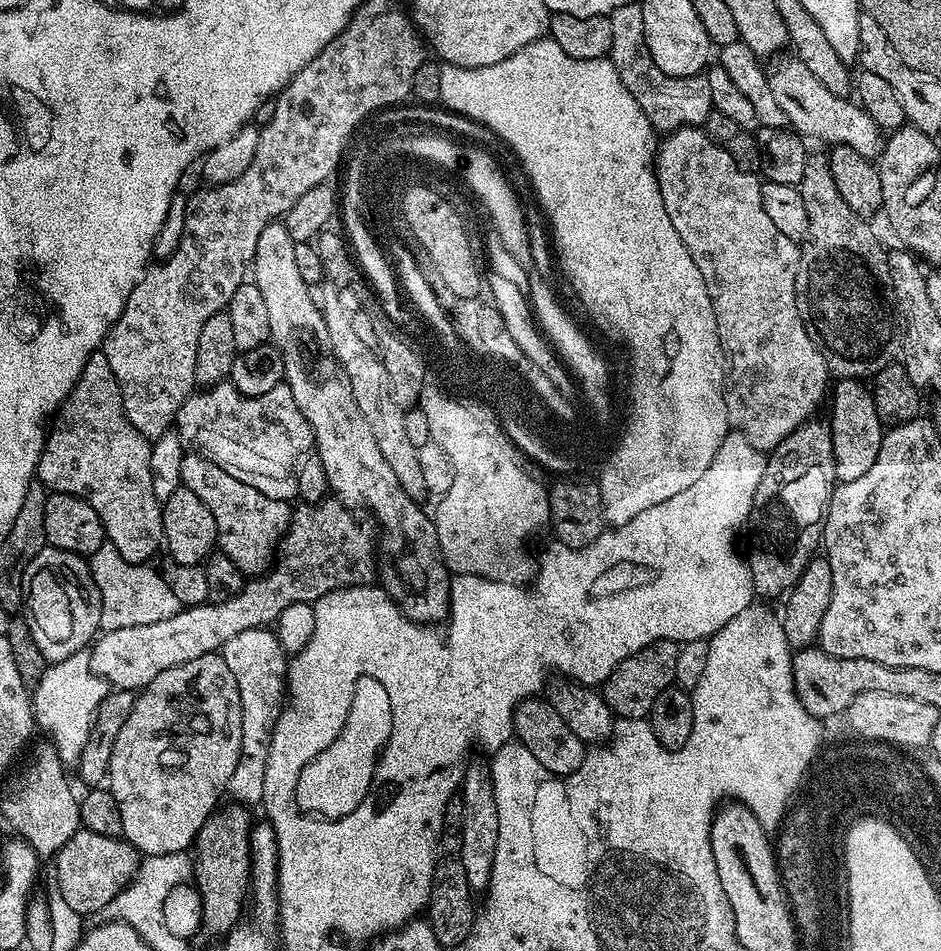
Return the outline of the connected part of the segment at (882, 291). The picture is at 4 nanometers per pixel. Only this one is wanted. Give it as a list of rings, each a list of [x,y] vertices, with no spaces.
[[[813,151],[806,162],[806,174],[798,186],[802,194],[802,202],[806,202],[806,218],[808,219],[808,232],[804,235],[800,250],[800,261],[798,262],[798,274],[796,275],[796,305],[798,314],[802,318],[802,326],[812,336],[812,341],[820,348],[822,358],[826,362],[829,373],[833,377],[845,380],[864,380],[876,375],[878,370],[882,370],[886,365],[893,363],[897,359],[902,348],[902,328],[898,323],[898,313],[896,311],[896,298],[892,294],[892,279],[888,269],[888,252],[880,245],[880,240],[876,237],[876,232],[871,228],[869,221],[865,217],[854,214],[850,206],[846,206],[842,196],[838,194],[838,188],[834,186],[834,174],[830,174],[827,155],[822,151]]]

